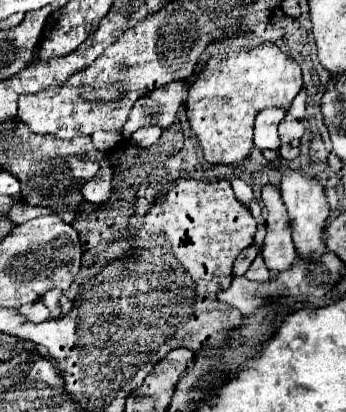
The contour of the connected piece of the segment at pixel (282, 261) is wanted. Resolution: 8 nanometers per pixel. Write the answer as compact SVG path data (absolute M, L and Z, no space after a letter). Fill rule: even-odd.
M266 183L262 187L262 201L268 209L268 217L266 217L268 235L264 239L262 257L266 261L266 267L274 275L274 273L286 271L296 261L296 249L290 235L292 233L290 219L278 187L272 183Z

